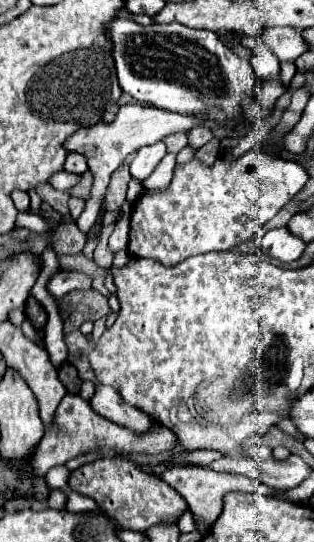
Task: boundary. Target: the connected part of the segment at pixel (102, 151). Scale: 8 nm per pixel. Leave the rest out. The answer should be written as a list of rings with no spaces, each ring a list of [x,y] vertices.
[[[121,105],[115,121],[111,123],[95,123],[93,127],[83,127],[79,131],[75,131],[73,135],[67,137],[67,141],[63,143],[63,147],[69,153],[81,153],[83,157],[87,157],[89,163],[89,171],[93,173],[93,187],[91,187],[91,195],[85,201],[85,211],[81,213],[81,217],[77,219],[77,227],[83,235],[89,233],[89,229],[93,227],[103,197],[107,193],[107,185],[109,185],[109,177],[111,173],[121,165],[121,161],[129,155],[135,153],[137,149],[141,149],[143,145],[151,145],[157,143],[161,139],[165,139],[171,133],[187,133],[193,125],[203,123],[203,119],[189,119],[187,115],[173,115],[171,111],[161,111],[157,107],[143,107],[143,105]]]

